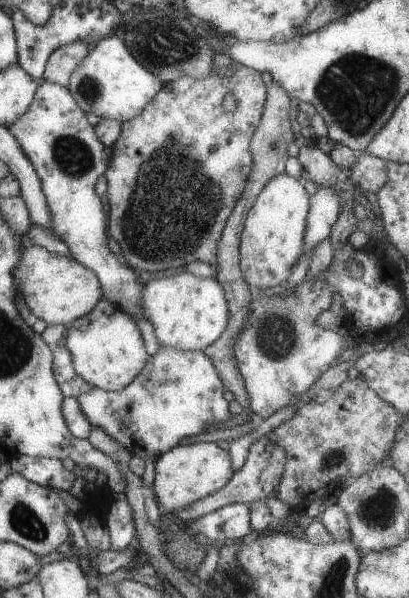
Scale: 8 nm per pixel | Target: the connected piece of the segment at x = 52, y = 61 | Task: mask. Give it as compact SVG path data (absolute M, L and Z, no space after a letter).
M74 40L58 46L45 61L41 78L60 86L67 86L68 78L76 68L76 62L80 62L86 56L89 48L90 46L82 40Z

